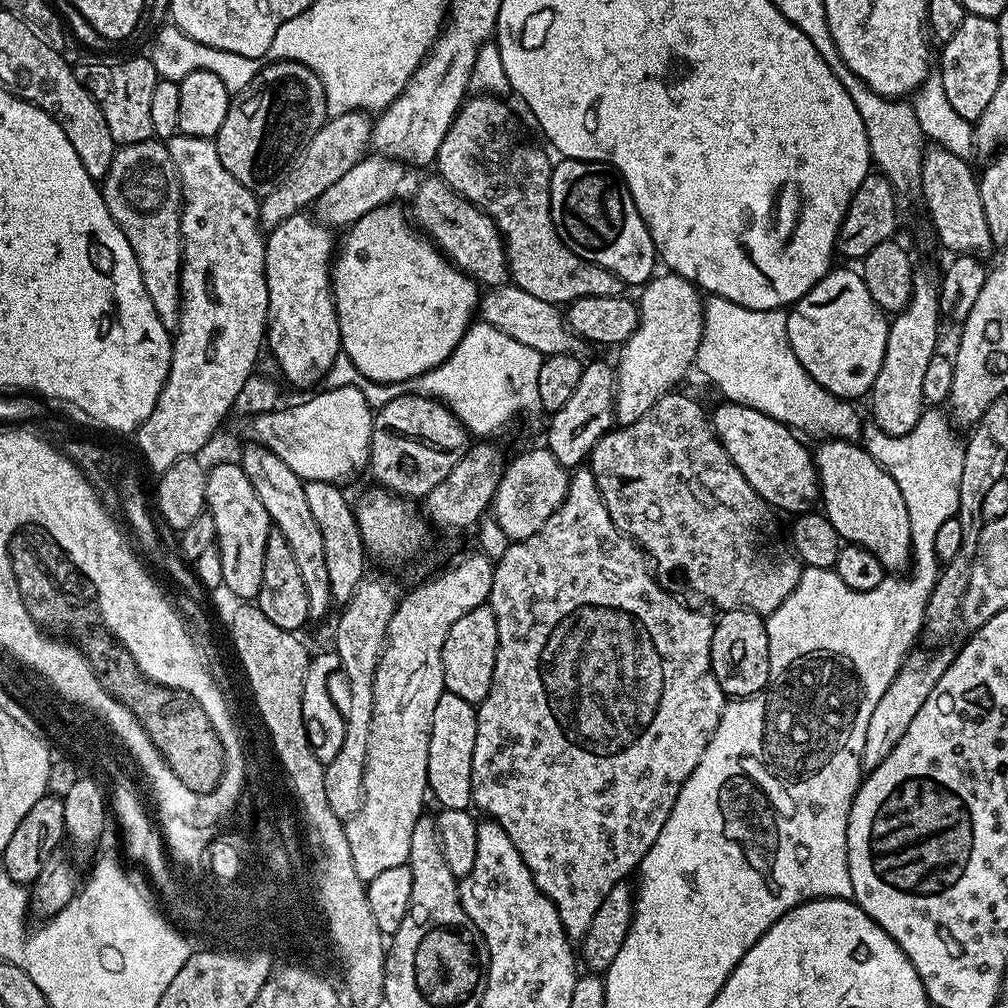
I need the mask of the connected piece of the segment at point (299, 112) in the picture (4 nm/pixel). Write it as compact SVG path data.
M293 60L265 63L255 78L232 96L226 122L222 122L222 130L214 137L218 158L246 190L257 194L272 192L293 158L327 119L326 90L314 70Z

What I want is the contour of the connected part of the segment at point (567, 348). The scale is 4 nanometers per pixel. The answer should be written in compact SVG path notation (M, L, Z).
M507 284L487 289L480 299L478 314L481 321L496 329L510 334L532 350L538 350L541 356L585 355L587 341L581 339L569 326L565 313L555 304L543 302L520 287Z

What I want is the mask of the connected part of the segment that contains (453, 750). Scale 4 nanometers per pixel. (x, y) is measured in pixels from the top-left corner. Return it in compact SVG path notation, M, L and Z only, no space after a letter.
M447 690L438 698L434 722L430 726L430 754L428 755L428 792L440 803L441 809L468 810L472 803L472 767L474 766L474 734L478 734L476 708L466 698L450 694Z

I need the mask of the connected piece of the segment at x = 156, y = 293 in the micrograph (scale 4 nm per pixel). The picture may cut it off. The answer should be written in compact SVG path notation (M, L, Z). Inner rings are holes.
M153 138L117 147L114 162L102 181L104 201L114 222L126 234L142 274L142 286L154 302L162 326L175 329L180 320L180 263L184 247L180 233L180 179L167 143Z

